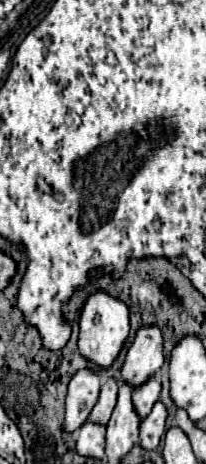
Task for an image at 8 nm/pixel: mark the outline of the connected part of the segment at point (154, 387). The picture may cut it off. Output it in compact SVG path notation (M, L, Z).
M153 377L147 383L143 383L143 387L133 389L133 407L141 421L151 413L151 407L159 399L159 391L161 391L161 383Z

